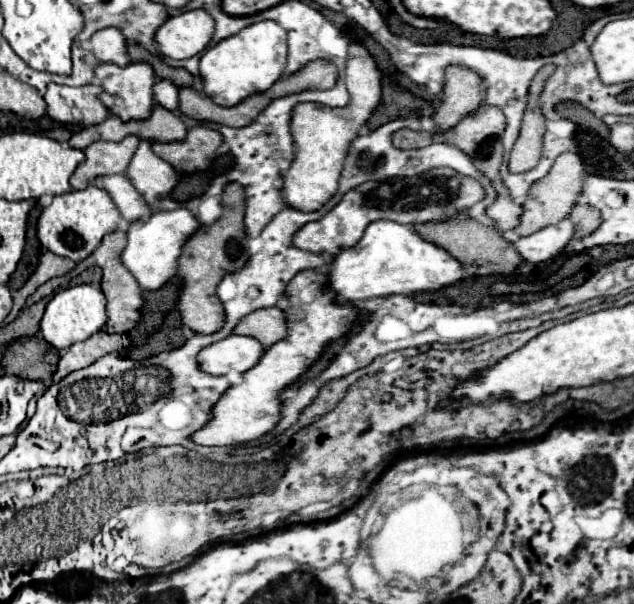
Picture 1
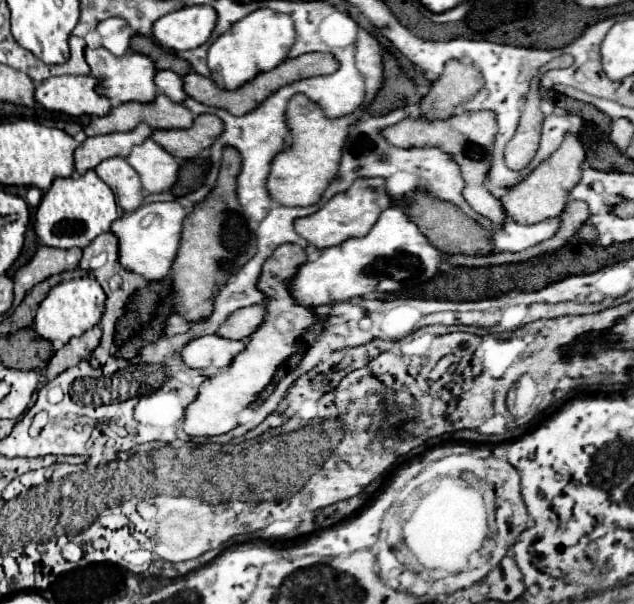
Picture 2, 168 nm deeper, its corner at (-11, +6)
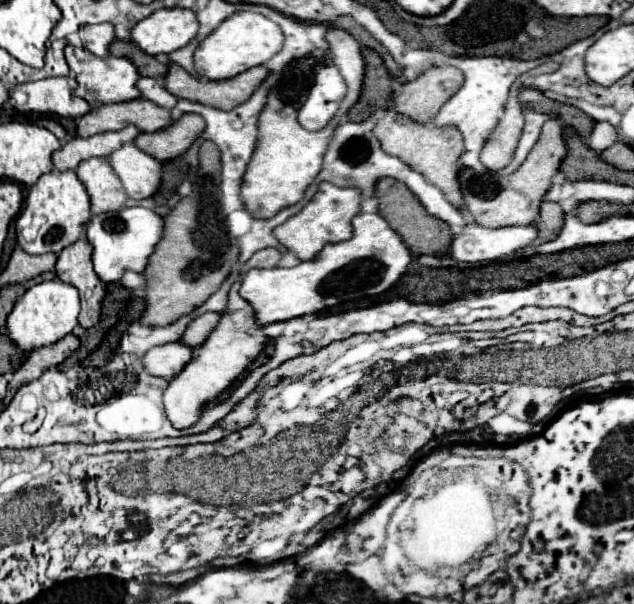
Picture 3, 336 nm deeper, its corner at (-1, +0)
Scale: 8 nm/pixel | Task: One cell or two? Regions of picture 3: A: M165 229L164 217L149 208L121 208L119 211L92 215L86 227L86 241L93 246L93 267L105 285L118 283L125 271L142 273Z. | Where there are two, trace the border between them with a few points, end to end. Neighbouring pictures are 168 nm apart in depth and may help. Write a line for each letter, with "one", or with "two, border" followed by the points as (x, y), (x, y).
A: one

